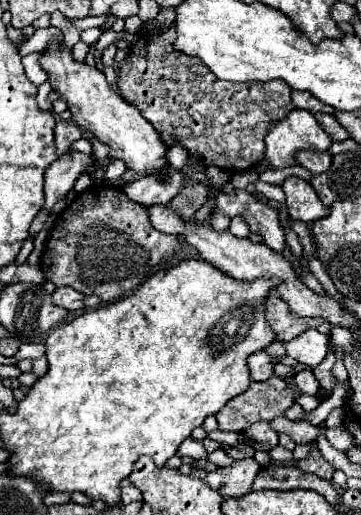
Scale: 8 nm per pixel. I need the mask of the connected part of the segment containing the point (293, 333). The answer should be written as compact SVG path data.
M273 294L265 298L265 318L277 340L283 344L297 338L297 334L303 334L307 328L317 328L323 334L329 334L331 330L331 324L323 318L301 318L291 314L287 304Z

